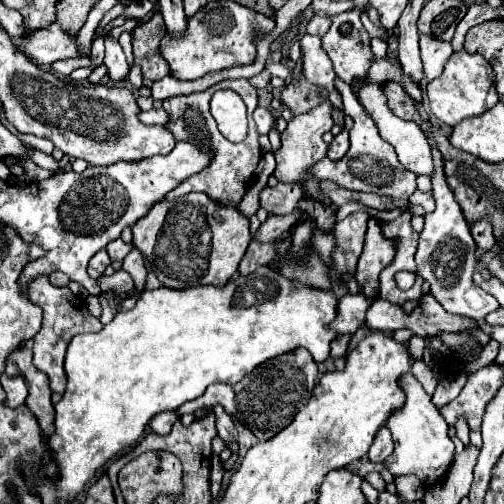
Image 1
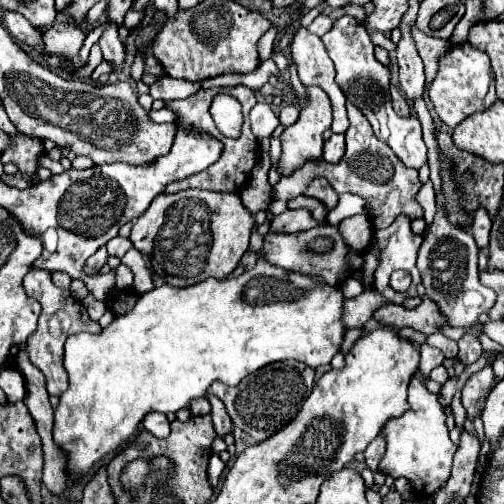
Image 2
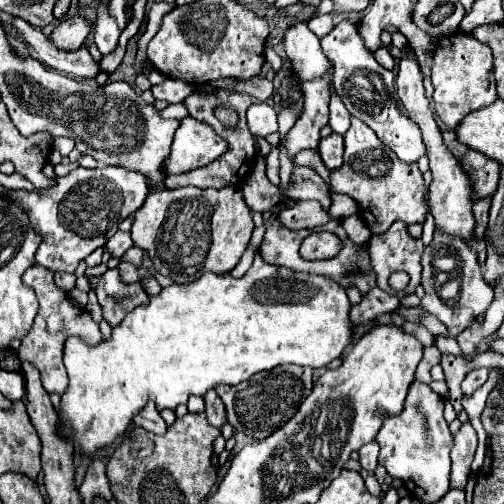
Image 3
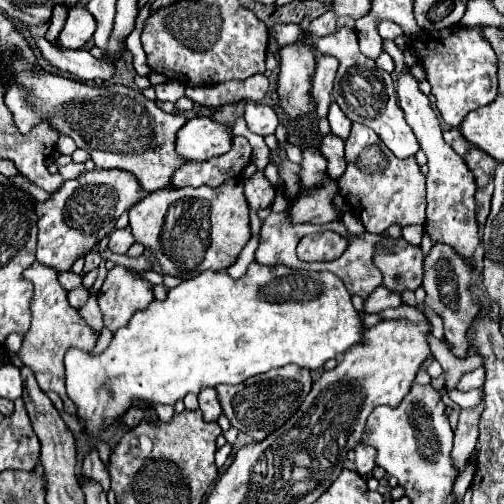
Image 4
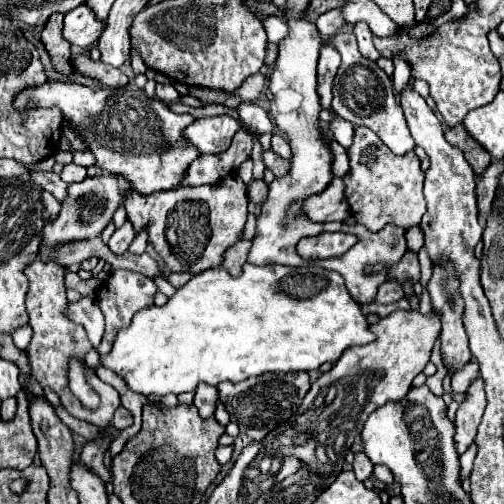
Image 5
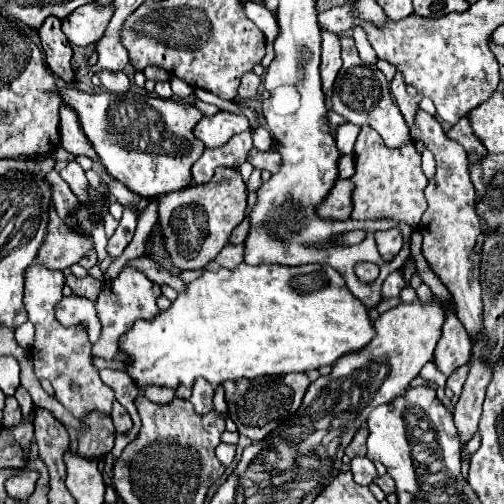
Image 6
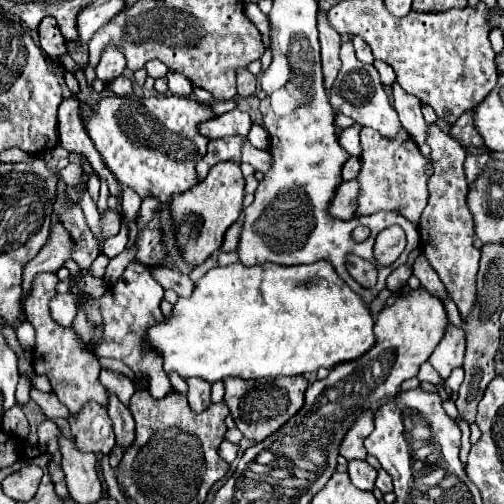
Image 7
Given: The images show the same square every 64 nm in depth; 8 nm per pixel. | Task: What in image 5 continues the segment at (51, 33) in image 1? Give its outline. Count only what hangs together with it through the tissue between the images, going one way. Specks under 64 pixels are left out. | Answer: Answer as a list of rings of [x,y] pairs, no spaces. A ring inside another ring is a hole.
[[[78,6],[64,16],[64,40],[76,48],[88,48],[102,34],[104,24],[96,20],[96,14],[86,6]]]

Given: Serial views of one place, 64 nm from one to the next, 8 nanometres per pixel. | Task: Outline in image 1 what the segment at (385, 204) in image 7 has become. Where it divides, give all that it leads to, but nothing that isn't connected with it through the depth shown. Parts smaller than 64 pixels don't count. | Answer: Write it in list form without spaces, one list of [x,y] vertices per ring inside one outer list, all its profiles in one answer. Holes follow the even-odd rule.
[[[340,80],[340,84],[336,84],[336,88],[342,94],[344,112],[354,118],[354,126],[350,130],[350,150],[338,162],[330,162],[328,158],[320,160],[318,164],[312,166],[312,174],[320,180],[332,180],[338,186],[348,188],[348,190],[376,192],[380,196],[390,196],[392,202],[396,202],[390,208],[406,208],[408,198],[416,192],[416,176],[398,162],[398,156],[396,156],[396,150],[392,148],[392,144],[388,144],[380,136],[380,132],[376,132],[376,124],[364,114],[362,104],[352,94],[352,88],[348,84],[344,84],[344,80]],[[278,184],[274,188],[264,188],[260,192],[260,206],[268,210],[268,214],[290,214],[296,210],[298,202],[302,200],[302,188],[300,186],[292,186],[292,184]]]

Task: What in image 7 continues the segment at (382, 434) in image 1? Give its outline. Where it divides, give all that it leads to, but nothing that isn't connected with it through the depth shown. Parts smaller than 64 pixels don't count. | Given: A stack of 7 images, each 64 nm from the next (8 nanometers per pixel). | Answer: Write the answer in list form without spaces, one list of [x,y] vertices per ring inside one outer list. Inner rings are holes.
[[[350,460],[348,462],[348,474],[350,474],[350,480],[356,488],[372,490],[378,472],[366,460]]]

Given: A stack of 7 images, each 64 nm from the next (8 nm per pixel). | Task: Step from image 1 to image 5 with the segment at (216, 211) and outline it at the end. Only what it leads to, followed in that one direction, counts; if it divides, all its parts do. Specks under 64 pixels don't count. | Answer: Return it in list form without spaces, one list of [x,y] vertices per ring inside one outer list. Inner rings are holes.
[[[226,176],[220,180],[216,186],[178,186],[172,190],[156,192],[156,194],[138,194],[132,192],[124,200],[124,208],[128,212],[128,220],[132,222],[136,232],[146,232],[148,242],[154,246],[158,256],[164,260],[166,268],[170,272],[190,272],[190,274],[200,274],[208,268],[218,268],[224,262],[224,254],[230,246],[242,240],[242,230],[246,224],[248,216],[248,198],[246,198],[246,184],[242,182],[240,176]]]

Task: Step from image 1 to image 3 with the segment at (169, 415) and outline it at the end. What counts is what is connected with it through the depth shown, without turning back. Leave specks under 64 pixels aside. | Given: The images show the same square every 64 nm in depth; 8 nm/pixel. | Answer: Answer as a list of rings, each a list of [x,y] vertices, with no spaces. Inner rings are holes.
[[[146,404],[146,408],[134,416],[134,424],[148,432],[158,434],[158,436],[164,436],[164,432],[166,432],[166,422],[152,404]]]

